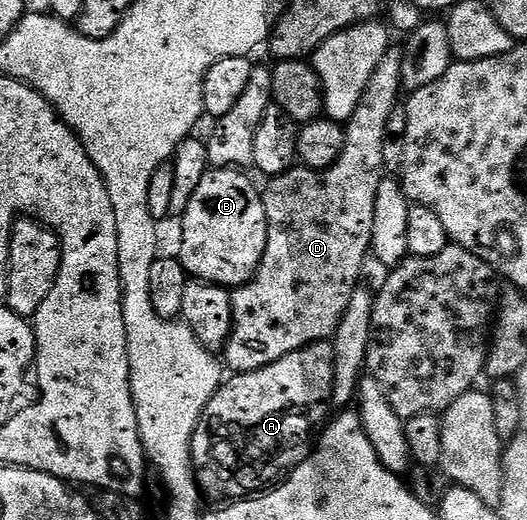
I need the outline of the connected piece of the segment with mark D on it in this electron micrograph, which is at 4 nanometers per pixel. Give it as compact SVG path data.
M392 45L385 57L381 57L377 69L373 69L373 77L369 77L369 85L365 85L365 93L361 93L359 107L353 117L346 120L343 152L332 167L323 171L292 169L266 180L267 188L264 186L261 194L269 225L269 241L255 276L243 287L231 291L233 329L221 352L228 372L256 371L302 347L330 340L334 335L345 308L349 306L349 297L353 297L356 287L360 286L363 262L369 259L373 205L377 205L379 182L385 178L383 142L391 114L400 106L403 91L402 60L402 46Z

